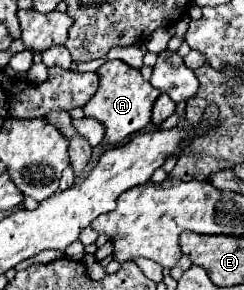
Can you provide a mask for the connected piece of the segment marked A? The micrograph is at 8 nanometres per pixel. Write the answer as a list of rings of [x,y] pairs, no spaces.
[[[107,61],[101,65],[99,73],[99,89],[83,107],[85,117],[93,117],[105,125],[105,141],[107,143],[121,143],[129,135],[141,131],[151,121],[151,109],[157,97],[161,95],[159,89],[151,87],[139,73],[139,69],[129,67],[123,61]]]

